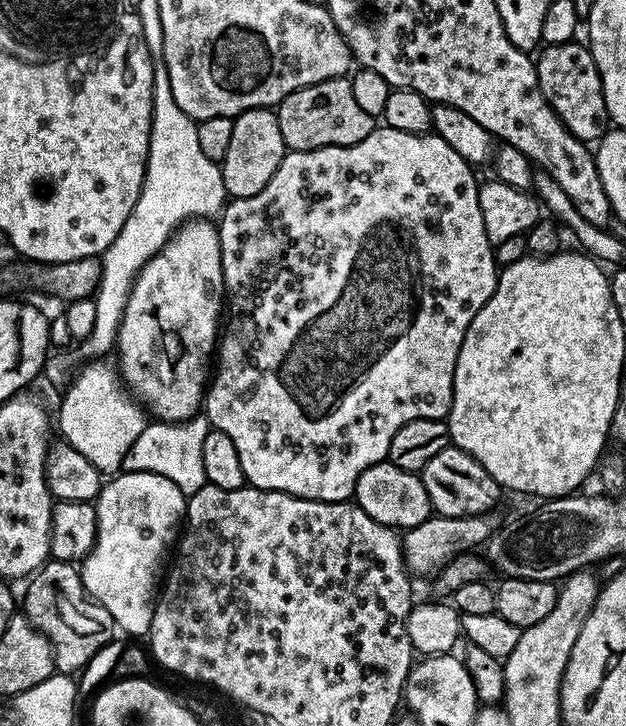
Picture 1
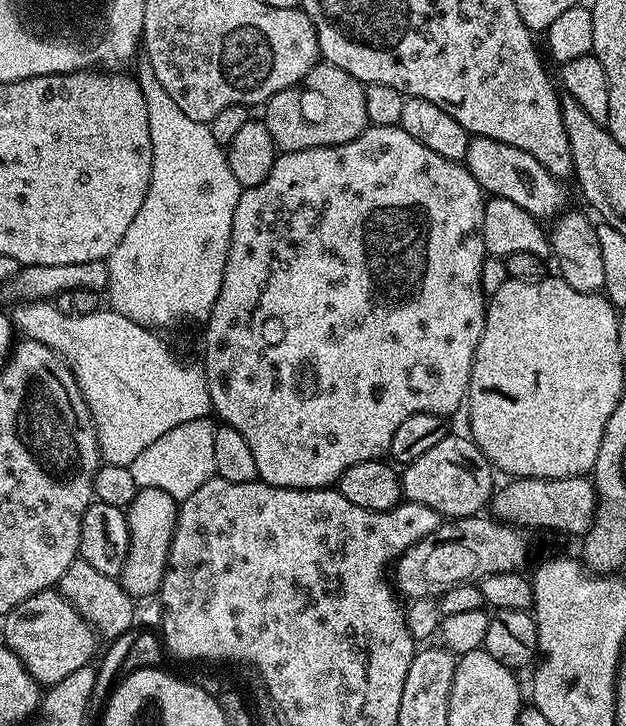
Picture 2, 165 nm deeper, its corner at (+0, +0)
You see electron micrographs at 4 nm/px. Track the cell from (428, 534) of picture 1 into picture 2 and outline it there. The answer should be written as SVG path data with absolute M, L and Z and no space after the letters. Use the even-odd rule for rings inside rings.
M522 476L509 479L507 482L509 484L504 484L501 488L499 485L492 494L490 509L492 508L491 515L495 517L495 519L513 526L525 526L524 524L529 524L532 528L549 528L552 532L565 532L568 536L576 536L575 538L583 537L585 530L591 526L592 519L594 518L594 510L596 509L596 491L588 476L575 476L574 478L530 478L529 476Z

